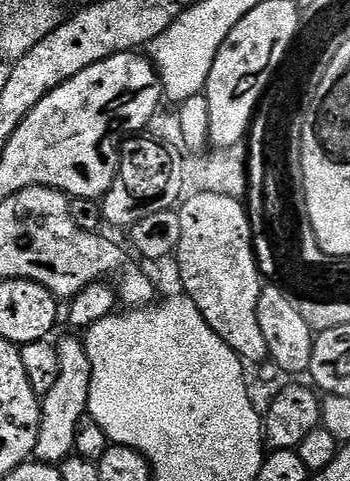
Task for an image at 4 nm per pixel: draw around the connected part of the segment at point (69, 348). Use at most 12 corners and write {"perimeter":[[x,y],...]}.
{"perimeter":[[84,341],[56,343],[58,378],[40,403],[34,459],[60,465],[86,417]]}

